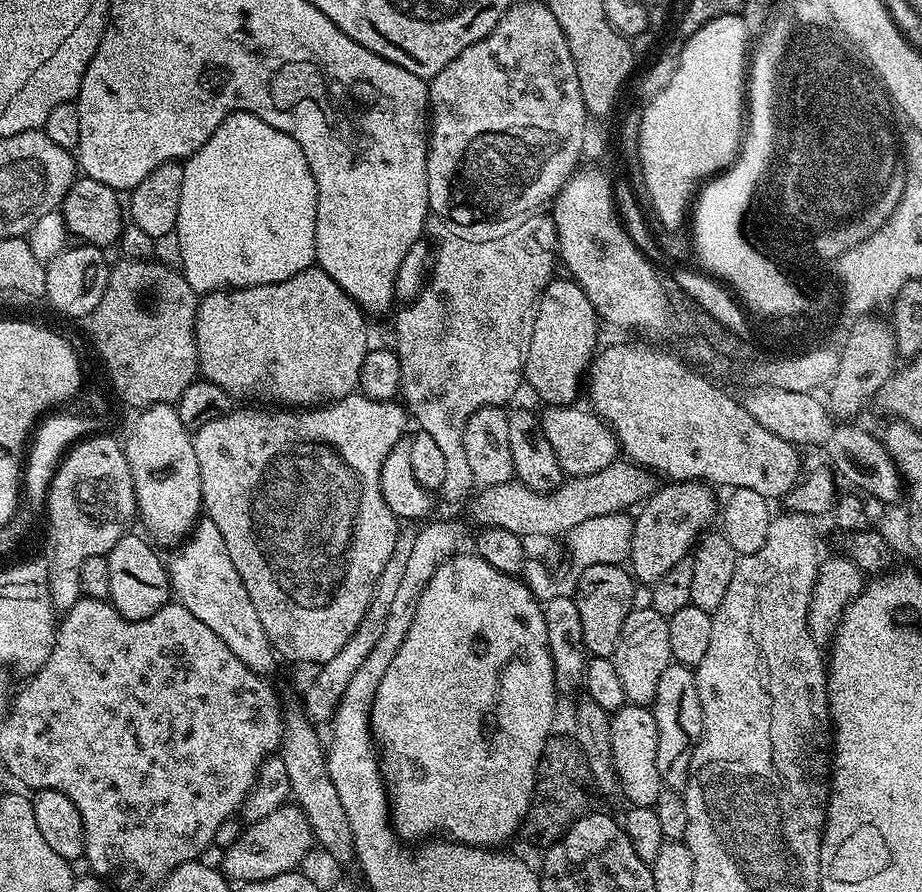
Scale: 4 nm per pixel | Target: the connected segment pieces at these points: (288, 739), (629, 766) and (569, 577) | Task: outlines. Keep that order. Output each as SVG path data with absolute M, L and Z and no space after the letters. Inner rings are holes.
M303 711L287 713L284 716L284 738L278 755L286 762L286 774L290 774L291 799L306 814L313 841L334 854L340 864L348 866L353 863L356 854L350 818L346 818L346 810L342 810L342 802L338 799L338 790L334 790L334 782L330 782L326 748L322 740L320 744L320 736L316 730L317 725Z
M625 702L623 706L616 712L611 713L610 716L610 750L612 751L612 768L616 771L616 778L618 781L619 791L624 791L624 796L629 801L627 802L631 807L634 808L650 808L655 805L658 794L662 790L660 782L660 775L658 774L658 726L654 722L654 714L652 713L651 707L642 704L629 704Z
M612 513L587 519L566 534L570 556L570 567L567 570L558 574L549 573L542 561L530 558L525 561L522 579L541 603L548 603L558 597L573 597L582 570L592 565L623 565L628 560L630 542L633 541L633 526L633 519L627 513Z

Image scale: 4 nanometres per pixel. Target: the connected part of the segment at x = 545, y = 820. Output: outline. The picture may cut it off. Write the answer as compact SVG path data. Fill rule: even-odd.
M551 737L540 759L535 794L522 825L522 836L541 848L556 844L566 829L589 811L591 792L594 792L594 788L589 764L575 741Z

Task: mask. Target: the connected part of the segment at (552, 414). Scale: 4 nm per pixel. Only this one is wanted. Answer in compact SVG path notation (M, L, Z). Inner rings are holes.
M548 406L539 413L540 431L546 434L554 454L558 458L560 468L565 477L598 474L598 470L606 470L621 455L620 446L612 429L587 407Z

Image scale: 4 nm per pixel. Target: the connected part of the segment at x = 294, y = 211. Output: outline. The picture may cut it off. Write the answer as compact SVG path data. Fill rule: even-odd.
M235 112L230 114L210 134L206 146L202 146L193 156L183 161L182 198L178 206L178 222L174 233L174 240L180 243L180 264L186 282L198 294L219 292L230 288L253 288L259 284L273 284L282 282L286 278L294 278L302 270L313 267L316 258L316 183L314 174L310 170L310 162L306 162L306 154L290 134L282 134L282 130L274 130L274 126L266 126L262 118L249 112Z

